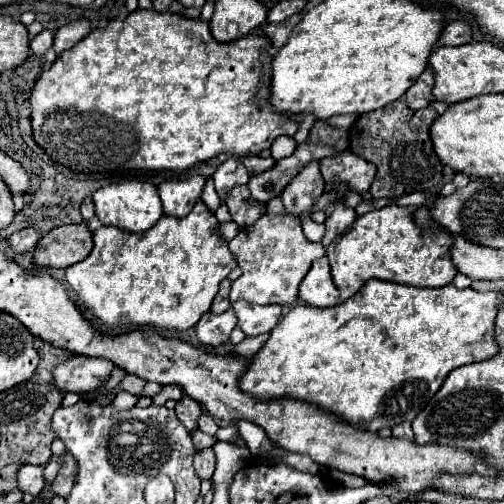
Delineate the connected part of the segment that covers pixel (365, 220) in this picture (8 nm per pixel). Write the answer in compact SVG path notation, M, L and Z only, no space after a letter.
M385 206L381 210L373 210L363 216L357 216L353 226L337 240L333 240L333 244L329 244L327 248L329 262L325 256L313 262L301 286L307 288L309 294L313 294L319 288L327 288L335 284L339 290L339 298L347 300L369 278L379 278L379 280L389 280L389 282L419 286L419 288L441 288L451 284L457 274L457 266L449 258L451 236L443 234L445 240L441 242L441 234L423 232L419 226L415 226L409 212L411 212L409 208Z

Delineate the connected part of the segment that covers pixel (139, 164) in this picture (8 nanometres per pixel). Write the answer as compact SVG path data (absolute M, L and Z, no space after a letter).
M137 8L135 12L131 12L125 20L109 20L109 24L105 28L97 28L93 32L89 32L81 42L77 42L77 46L73 46L71 50L65 50L57 56L57 60L51 64L51 68L43 70L41 76L37 78L31 96L29 96L29 104L31 104L31 126L33 126L33 140L51 156L53 162L79 172L79 174L93 174L95 166L119 166L119 170L173 170L173 172L181 172L197 162L209 160L213 156L219 156L221 152L229 152L235 156L257 156L261 150L269 148L271 142L281 136L293 136L297 132L297 122L289 120L283 114L277 114L273 110L273 106L269 106L269 78L263 78L263 52L269 48L269 42L257 34L249 34L243 36L239 40L233 40L231 44L219 44L213 40L213 36L209 34L209 24L203 20L189 20L183 18L181 14L161 14L155 10L141 10Z

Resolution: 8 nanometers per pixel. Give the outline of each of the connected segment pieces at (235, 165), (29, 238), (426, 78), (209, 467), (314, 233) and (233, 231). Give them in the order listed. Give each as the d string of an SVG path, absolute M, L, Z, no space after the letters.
M229 158L225 164L221 164L217 168L217 172L213 174L213 182L215 182L215 190L221 198L221 202L225 202L225 198L229 196L229 190L237 184L247 184L247 180L251 178L251 172L245 170L245 166L239 162L239 158Z
M25 228L25 230L19 230L19 232L11 234L9 236L9 244L11 244L11 250L15 254L25 254L25 252L29 252L29 250L35 248L35 244L39 242L39 238L41 238L41 234L37 230Z
M427 66L425 72L417 78L417 82L405 92L405 102L411 110L419 110L425 108L433 102L433 94L431 94L431 86L433 86L433 70Z
M213 448L199 450L199 452L195 454L193 466L195 466L195 472L197 472L197 476L199 476L201 480L211 480L213 470L215 470L215 454L213 454Z
M311 217L301 219L303 233L312 242L320 242L325 233L325 225L318 224Z
M221 222L221 224L219 224L219 234L221 234L227 242L231 242L231 240L237 236L237 232L239 232L239 226L237 226L235 222Z

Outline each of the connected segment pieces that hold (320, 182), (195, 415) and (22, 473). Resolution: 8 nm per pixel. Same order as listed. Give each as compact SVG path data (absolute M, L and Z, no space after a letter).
M309 162L289 186L281 192L285 210L293 216L299 216L301 212L309 212L313 202L323 194L325 180L319 172L319 162Z
M185 396L183 400L179 400L177 406L175 406L175 412L177 412L177 418L181 420L181 424L189 432L195 432L197 430L197 420L201 416L201 406L193 398Z
M25 464L17 470L17 486L19 490L23 490L25 494L31 496L39 496L45 488L45 480L43 480L43 468L41 466L31 466Z

